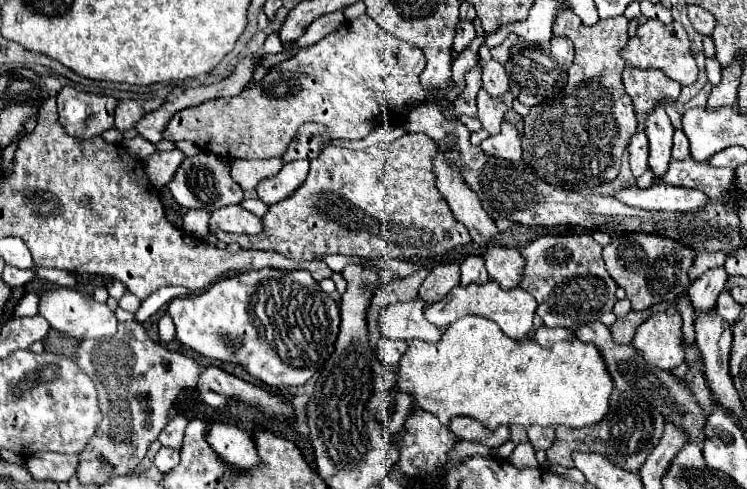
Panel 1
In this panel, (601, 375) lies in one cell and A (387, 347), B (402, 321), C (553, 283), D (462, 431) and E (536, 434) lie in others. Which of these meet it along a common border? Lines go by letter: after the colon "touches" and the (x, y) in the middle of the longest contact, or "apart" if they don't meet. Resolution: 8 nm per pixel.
A: touches (402, 355)
B: touches (427, 340)
C: touches (558, 326)
D: touches (472, 418)
E: touches (541, 425)

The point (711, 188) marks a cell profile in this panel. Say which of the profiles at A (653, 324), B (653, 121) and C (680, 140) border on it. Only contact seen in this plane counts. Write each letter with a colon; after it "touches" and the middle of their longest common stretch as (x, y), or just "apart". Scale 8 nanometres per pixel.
A: apart
B: touches (666, 170)
C: touches (680, 160)

